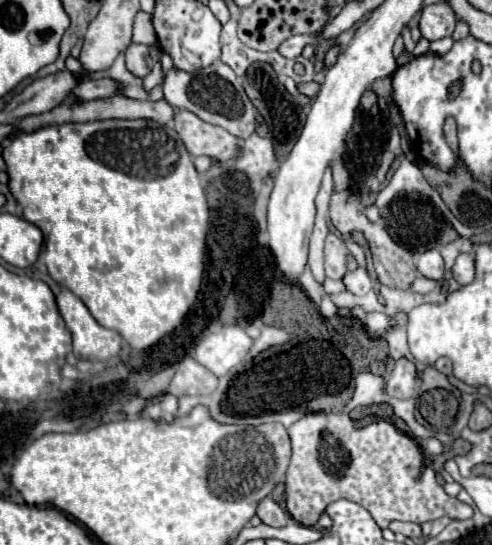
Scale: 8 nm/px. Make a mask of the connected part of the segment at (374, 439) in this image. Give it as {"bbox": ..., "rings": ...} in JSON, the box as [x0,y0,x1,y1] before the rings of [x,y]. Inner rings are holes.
{"bbox":[285,413,473,529],"rings":[[[309,413],[289,427],[289,437],[293,455],[285,479],[287,511],[295,521],[307,527],[317,527],[317,521],[325,513],[327,505],[339,499],[349,499],[365,507],[381,529],[395,519],[421,525],[439,517],[461,521],[473,515],[473,509],[457,499],[460,485],[445,470],[441,472],[445,481],[444,489],[453,497],[443,501],[435,499],[435,495],[427,497],[423,493],[417,481],[421,475],[423,453],[409,435],[401,433],[389,421],[377,421],[369,427],[355,429],[353,421],[345,413]],[[329,437],[339,443],[339,447],[345,451],[343,455],[339,451],[333,457],[327,455],[323,441]]]}

